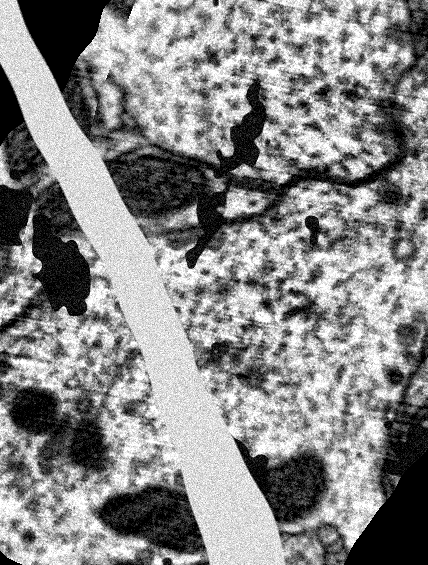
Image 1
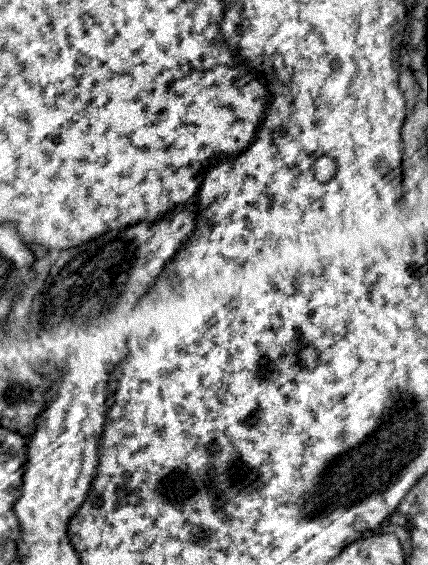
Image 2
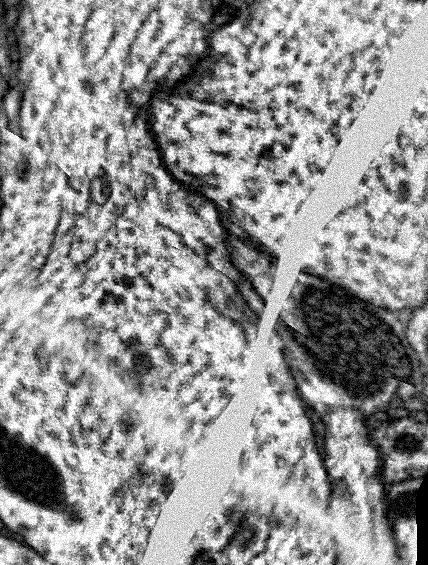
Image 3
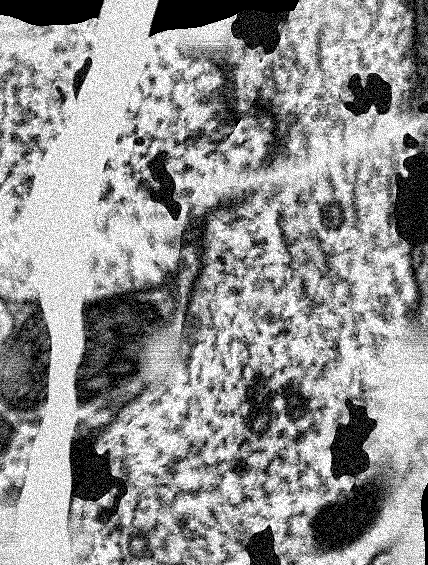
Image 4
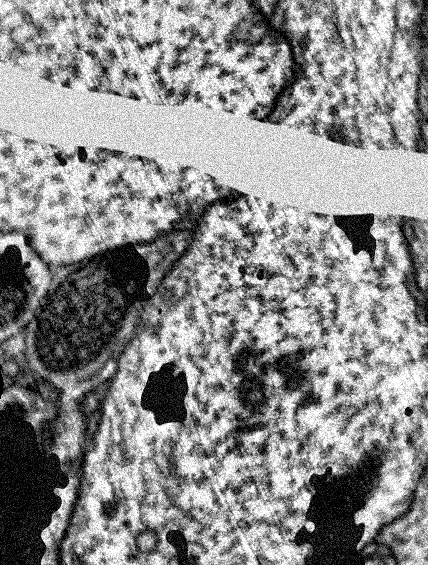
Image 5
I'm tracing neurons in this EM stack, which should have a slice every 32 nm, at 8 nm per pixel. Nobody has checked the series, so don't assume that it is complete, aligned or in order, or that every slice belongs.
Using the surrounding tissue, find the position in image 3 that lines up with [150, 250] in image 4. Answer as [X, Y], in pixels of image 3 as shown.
[277, 226]

